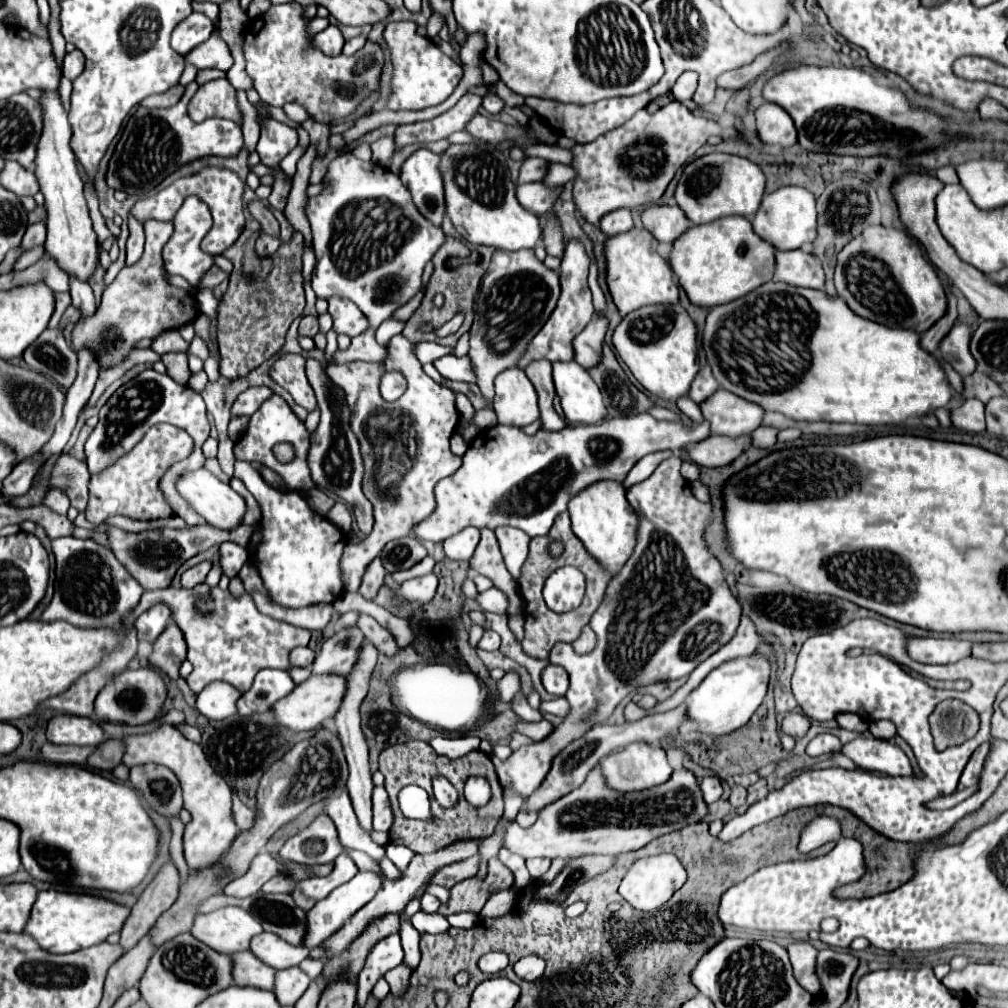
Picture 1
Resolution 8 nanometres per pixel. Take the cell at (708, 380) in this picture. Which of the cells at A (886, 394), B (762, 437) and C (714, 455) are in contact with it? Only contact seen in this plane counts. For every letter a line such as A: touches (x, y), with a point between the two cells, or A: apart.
A: touches (712, 375)
B: apart
C: apart

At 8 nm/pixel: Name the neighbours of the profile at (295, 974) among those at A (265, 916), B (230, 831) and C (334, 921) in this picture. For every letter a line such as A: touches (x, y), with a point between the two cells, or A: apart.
A: apart
B: apart
C: apart

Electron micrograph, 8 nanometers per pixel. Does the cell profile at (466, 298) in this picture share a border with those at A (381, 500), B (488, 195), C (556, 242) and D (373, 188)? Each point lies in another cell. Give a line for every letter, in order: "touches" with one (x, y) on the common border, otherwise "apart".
A: touches (406, 338)
B: touches (488, 245)
C: apart
D: touches (438, 248)

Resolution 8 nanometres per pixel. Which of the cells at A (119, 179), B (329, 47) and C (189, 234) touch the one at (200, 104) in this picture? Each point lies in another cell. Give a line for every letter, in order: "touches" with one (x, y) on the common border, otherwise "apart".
A: touches (206, 119)
B: apart
C: apart

